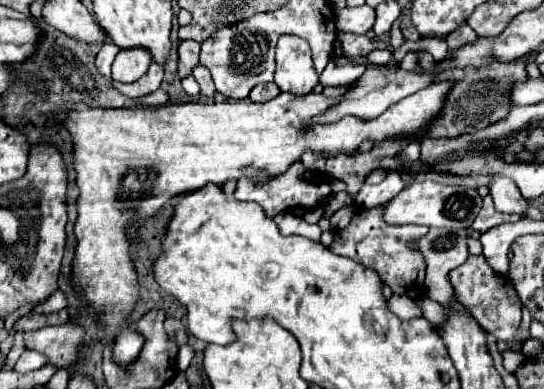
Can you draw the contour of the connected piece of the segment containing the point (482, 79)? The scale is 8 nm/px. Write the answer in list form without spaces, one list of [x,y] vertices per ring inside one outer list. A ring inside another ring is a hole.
[[[521,60],[491,62],[477,68],[471,68],[471,66],[447,68],[447,70],[439,70],[437,74],[443,76],[443,80],[453,80],[453,88],[447,96],[443,116],[439,116],[439,120],[435,120],[435,124],[431,124],[431,130],[427,130],[425,134],[431,138],[455,138],[467,132],[477,132],[479,128],[485,128],[493,122],[503,120],[511,110],[511,102],[509,102],[511,84],[527,78],[525,62]]]

